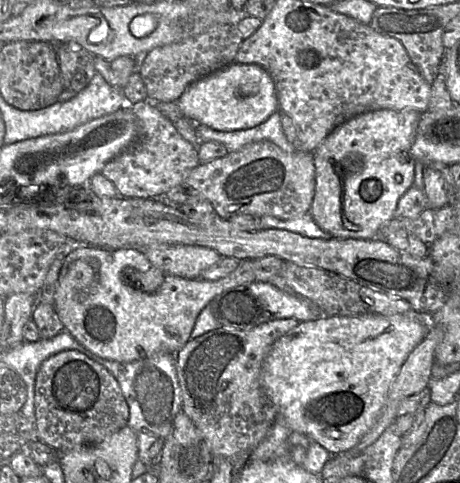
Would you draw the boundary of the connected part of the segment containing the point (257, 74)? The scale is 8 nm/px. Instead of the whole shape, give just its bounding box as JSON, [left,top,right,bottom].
[176,62,279,131]

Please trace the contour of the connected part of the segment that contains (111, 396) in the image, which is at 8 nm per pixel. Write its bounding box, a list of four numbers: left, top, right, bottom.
[35,350,129,452]

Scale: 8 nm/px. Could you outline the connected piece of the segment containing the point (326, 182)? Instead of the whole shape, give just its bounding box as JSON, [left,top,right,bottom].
[309,109,422,239]

